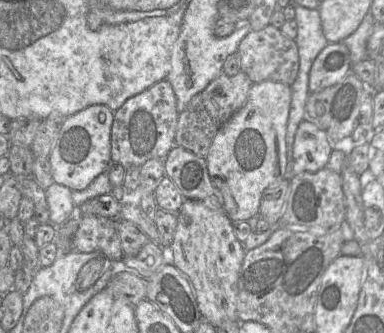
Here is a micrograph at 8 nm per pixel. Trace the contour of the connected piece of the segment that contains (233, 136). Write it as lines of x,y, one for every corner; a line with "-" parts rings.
282,82
253,83
244,106
223,124
213,139
206,156
208,172
232,222
259,216
264,191
289,176
286,134
291,98
291,86

